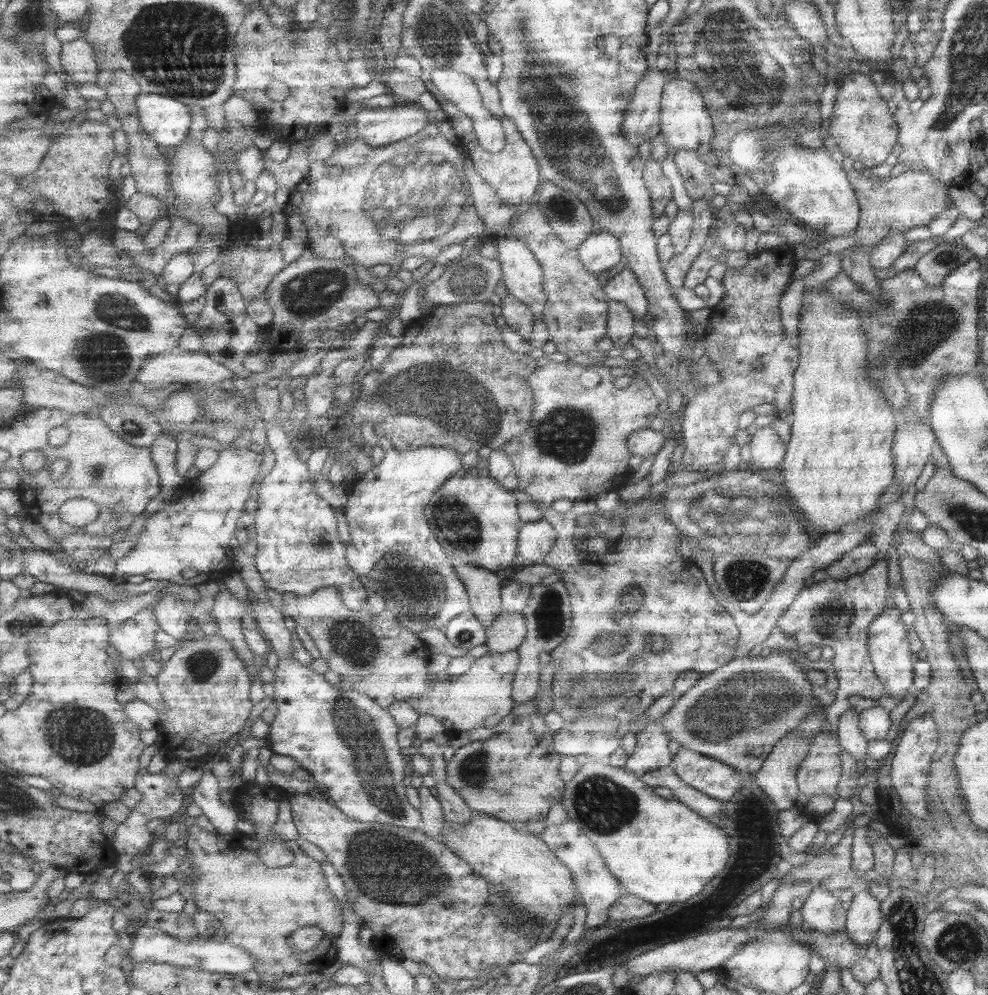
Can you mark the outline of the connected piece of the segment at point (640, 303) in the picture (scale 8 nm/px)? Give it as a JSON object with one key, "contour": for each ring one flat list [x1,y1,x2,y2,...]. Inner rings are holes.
{"contour":[[625,268,621,272,617,272,605,286,605,292,609,296,609,302,619,302,623,304,627,310,631,310,631,314,637,318,637,322,643,322,647,316,647,304,649,304,649,296,645,292,645,288,641,286,641,280,637,278,637,274,631,268]]}

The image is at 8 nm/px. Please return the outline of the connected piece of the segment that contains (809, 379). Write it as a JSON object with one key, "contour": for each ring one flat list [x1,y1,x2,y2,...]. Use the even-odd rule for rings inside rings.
{"contour":[[823,284,815,290,807,290,801,300,799,312,799,366,793,372,793,408,791,408,791,436,789,452,785,452,785,464,781,466,781,480,787,496,791,498,795,510,803,516,801,526,811,526,817,532,839,532,847,524,865,520,871,516,881,494,893,484,893,458,891,444,895,436,895,412,887,404,887,396,879,388,875,390,865,374,865,352,867,344,863,338,863,328,859,314,851,308,843,308,837,298,833,298]]}

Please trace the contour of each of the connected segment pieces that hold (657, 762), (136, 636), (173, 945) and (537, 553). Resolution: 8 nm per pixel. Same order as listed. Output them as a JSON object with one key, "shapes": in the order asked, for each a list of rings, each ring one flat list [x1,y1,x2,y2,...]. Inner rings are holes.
{"shapes":[[[663,720,649,724,639,736,639,744,633,756,627,758,623,770,629,770,633,774,637,774,637,778,643,778,649,772,655,770,663,770,667,766,673,764,673,754,669,750,669,742,671,738,667,736,667,730,663,730]],[[143,608,137,616,111,630,111,646,123,660,139,662,141,656,157,656,157,632,161,630,155,610]],[[147,924,135,934,133,948,125,954,125,966,135,966,139,962,155,962,155,964,173,964,183,968,201,968,203,972,213,972,221,976,237,976,241,978,245,972,255,970,257,960,247,950,239,948,237,944,225,940,225,942,213,942,213,940,195,940,195,942,181,942,163,930,149,928]],[[539,520,533,524,525,524,521,528,521,542,519,542,519,560,515,566,535,566,553,550,557,544,559,534,555,532,553,524,547,520]]]}

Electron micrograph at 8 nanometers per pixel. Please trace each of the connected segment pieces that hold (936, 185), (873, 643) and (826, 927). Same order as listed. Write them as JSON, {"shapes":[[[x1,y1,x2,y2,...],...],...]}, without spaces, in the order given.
{"shapes":[[[849,156,841,158,841,166,845,166,847,172,847,182,855,194,855,202,857,202,857,210,859,210,859,224,855,228,855,232,851,234,853,244,861,246,861,248,871,248,875,246,879,240,883,240,887,234,903,234,911,228,927,228,937,216,941,216,941,212,949,210,953,206,953,202,947,196,945,186,937,180,933,180,929,174,925,172,917,172,917,170,905,170,895,178,887,178,883,182,879,182,879,178,867,178,865,174,859,174,853,170,853,160,849,160]],[[885,608,869,626,869,638,867,638,867,656,873,666,873,672,883,686,883,696,895,698,897,704,905,700,909,694,909,688,913,688,913,664,911,664,911,652,907,644,907,614,899,612,897,608]],[[821,886,809,892,799,912,803,920,801,926,809,932,833,936,845,930,845,904,835,894,823,890]]]}

